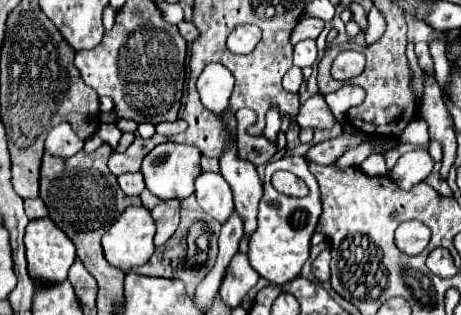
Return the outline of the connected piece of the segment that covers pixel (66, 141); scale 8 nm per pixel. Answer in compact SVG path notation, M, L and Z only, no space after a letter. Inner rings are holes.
M64 122L48 132L44 150L50 152L52 156L58 156L58 158L70 158L76 152L80 152L82 146L84 146L84 142L76 136L72 126L68 122Z

